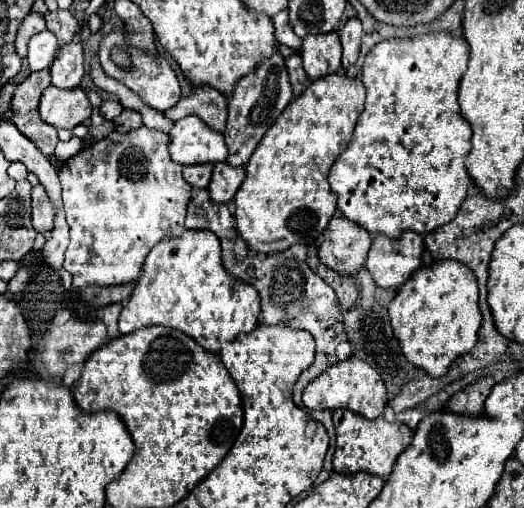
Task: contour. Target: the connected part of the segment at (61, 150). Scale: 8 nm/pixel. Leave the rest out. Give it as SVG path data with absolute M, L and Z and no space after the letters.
M73 137L73 139L67 141L67 143L59 141L57 147L55 147L55 155L65 161L65 159L77 155L77 151L81 151L81 147L83 147L83 143L81 143L81 139L77 139L77 137Z

